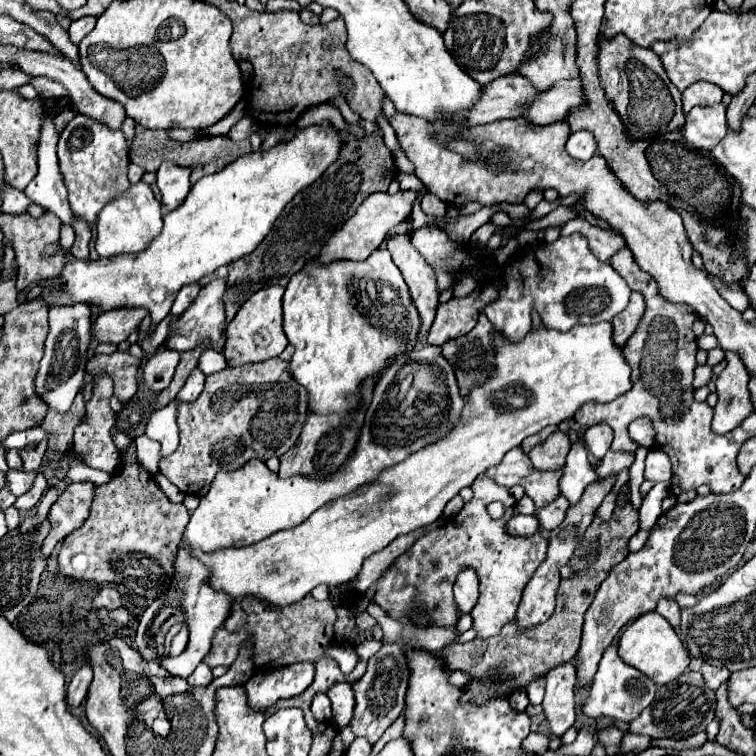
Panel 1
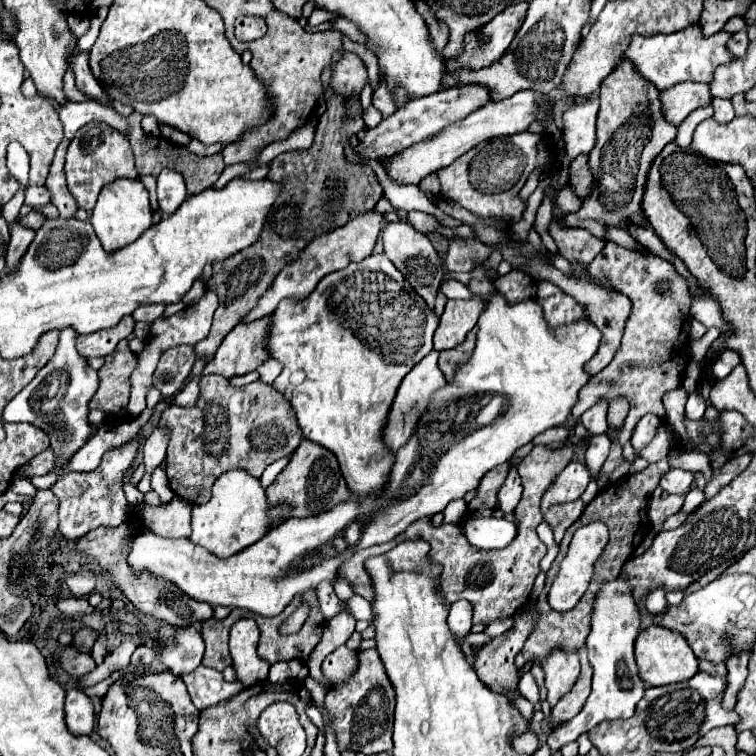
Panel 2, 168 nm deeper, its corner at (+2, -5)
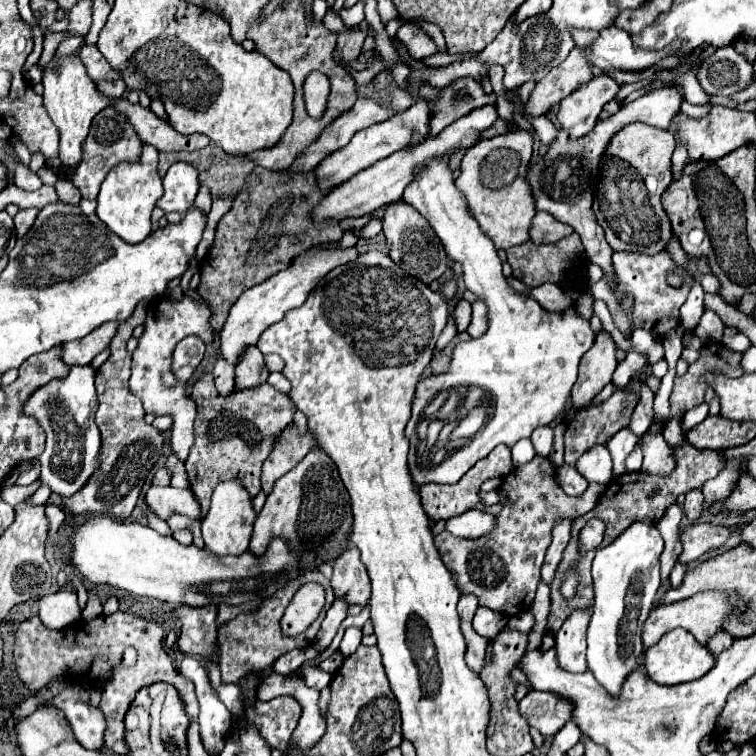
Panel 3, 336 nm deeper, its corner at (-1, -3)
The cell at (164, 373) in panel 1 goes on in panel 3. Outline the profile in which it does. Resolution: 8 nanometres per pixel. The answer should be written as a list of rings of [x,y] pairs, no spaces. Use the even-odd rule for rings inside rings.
[[[199,336],[183,338],[173,354],[173,372],[177,380],[189,380],[205,354],[205,342]]]

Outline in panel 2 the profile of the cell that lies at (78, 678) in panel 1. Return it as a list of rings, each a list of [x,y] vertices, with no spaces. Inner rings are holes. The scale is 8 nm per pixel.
[[[70,688],[66,694],[66,724],[72,734],[90,734],[96,712],[90,698],[80,688]]]

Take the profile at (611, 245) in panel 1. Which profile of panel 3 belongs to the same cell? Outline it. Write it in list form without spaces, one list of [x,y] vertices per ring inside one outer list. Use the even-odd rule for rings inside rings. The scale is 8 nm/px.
[[[537,212],[531,222],[531,230],[529,230],[529,236],[537,246],[543,242],[553,244],[569,234],[571,234],[571,226],[557,222],[549,212]]]

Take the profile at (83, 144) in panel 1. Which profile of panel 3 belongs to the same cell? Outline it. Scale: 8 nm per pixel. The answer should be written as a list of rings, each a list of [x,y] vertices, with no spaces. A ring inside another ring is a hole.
[[[109,106],[105,110],[101,110],[95,118],[93,118],[93,124],[91,124],[91,130],[89,130],[89,136],[85,140],[85,146],[83,146],[83,162],[81,166],[75,170],[75,176],[73,176],[73,182],[75,186],[79,188],[81,196],[83,198],[89,198],[89,200],[95,200],[97,194],[99,194],[99,186],[101,182],[105,180],[107,172],[117,166],[119,162],[125,162],[125,160],[137,160],[141,156],[141,148],[143,148],[143,142],[141,138],[137,136],[135,128],[129,124],[129,120],[125,118],[125,114],[121,114],[117,108]]]

